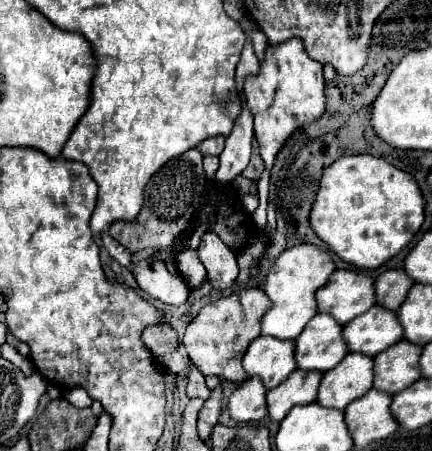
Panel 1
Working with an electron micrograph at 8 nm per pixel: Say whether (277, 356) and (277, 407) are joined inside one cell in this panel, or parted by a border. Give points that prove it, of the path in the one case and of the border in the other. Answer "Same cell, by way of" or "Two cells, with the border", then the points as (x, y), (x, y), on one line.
Two cells, with the border (268, 390), (284, 383), (284, 380), (289, 378), (289, 375), (297, 369)

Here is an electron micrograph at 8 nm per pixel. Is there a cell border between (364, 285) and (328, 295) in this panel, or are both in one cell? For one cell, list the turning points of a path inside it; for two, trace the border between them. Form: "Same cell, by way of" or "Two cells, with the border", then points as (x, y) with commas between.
Same cell, by way of (330, 293)

